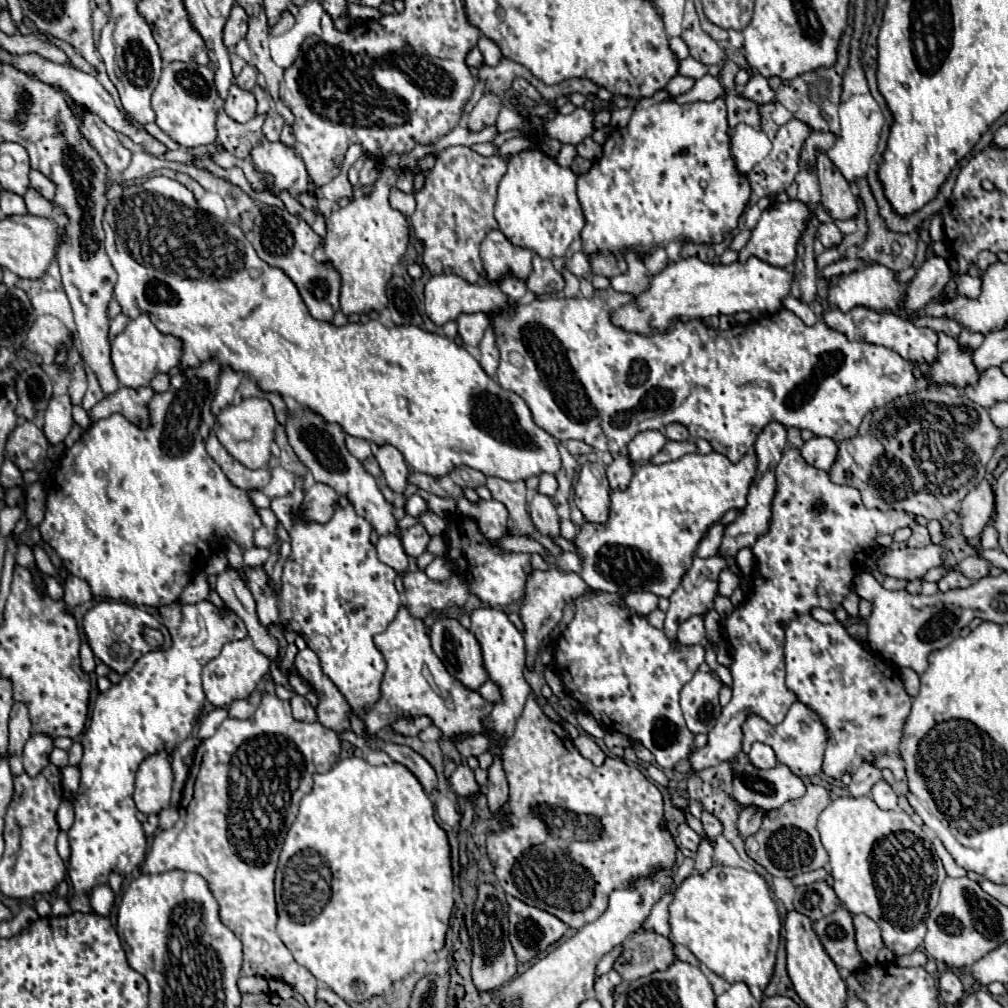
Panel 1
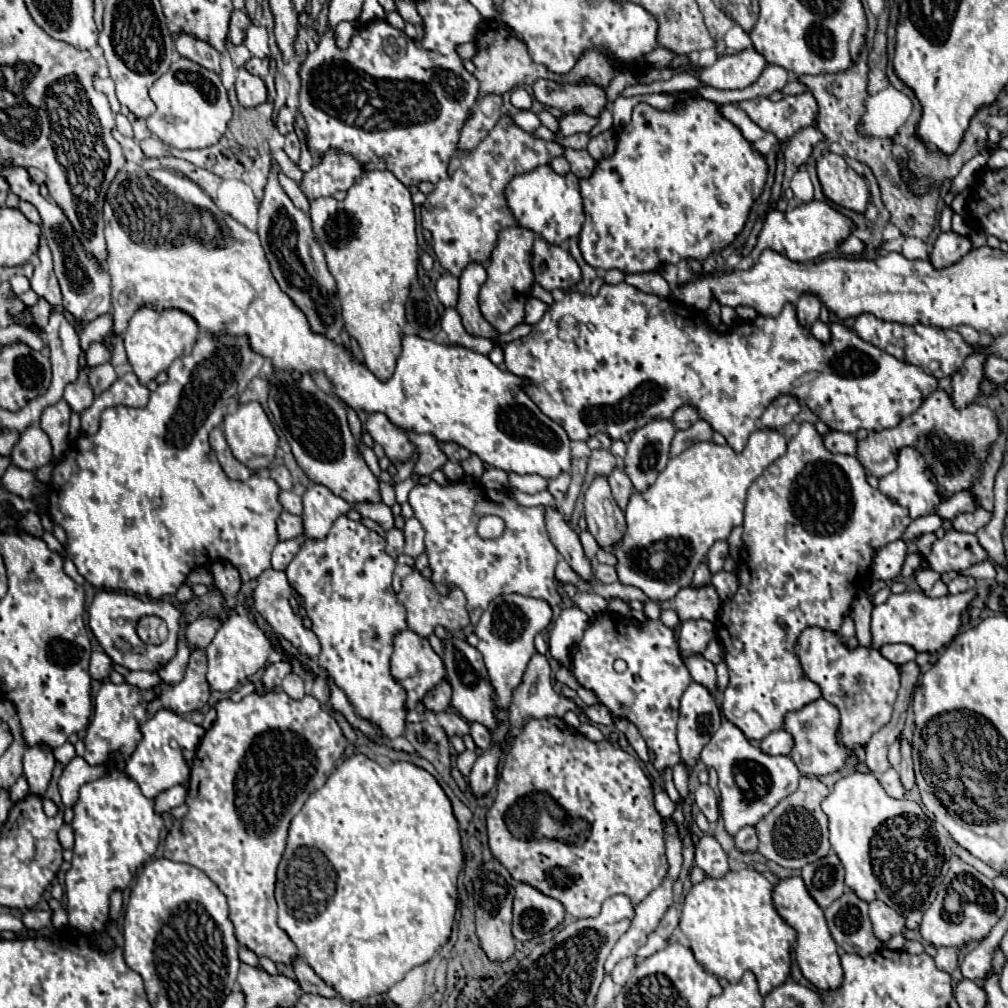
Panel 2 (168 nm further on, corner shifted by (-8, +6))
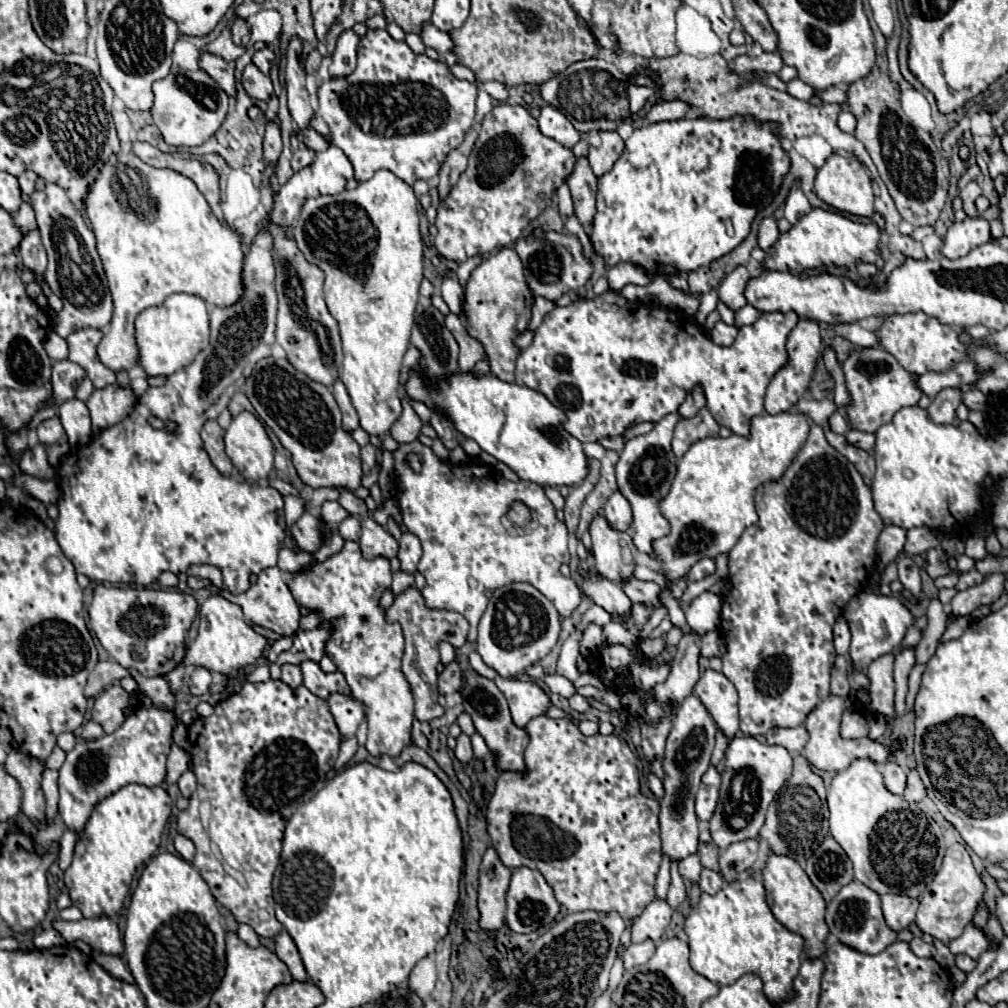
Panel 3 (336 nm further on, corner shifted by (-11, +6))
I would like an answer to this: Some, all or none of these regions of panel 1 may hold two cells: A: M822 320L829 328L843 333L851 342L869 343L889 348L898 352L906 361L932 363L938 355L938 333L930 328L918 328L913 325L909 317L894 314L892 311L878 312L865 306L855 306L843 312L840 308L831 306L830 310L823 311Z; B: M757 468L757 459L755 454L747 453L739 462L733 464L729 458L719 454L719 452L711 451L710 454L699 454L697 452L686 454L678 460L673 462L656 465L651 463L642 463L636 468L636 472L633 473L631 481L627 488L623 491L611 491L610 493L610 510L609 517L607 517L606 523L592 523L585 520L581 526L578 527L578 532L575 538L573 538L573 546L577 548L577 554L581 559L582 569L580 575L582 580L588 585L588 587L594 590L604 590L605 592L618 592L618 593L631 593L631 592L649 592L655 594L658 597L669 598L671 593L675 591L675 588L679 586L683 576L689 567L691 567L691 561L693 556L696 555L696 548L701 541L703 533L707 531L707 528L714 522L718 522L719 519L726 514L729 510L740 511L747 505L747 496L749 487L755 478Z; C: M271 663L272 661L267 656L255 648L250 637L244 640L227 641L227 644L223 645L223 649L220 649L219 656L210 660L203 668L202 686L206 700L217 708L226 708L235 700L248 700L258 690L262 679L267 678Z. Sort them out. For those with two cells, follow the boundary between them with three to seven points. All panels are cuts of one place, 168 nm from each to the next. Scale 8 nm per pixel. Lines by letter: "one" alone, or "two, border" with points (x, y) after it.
A: one
B: one
C: one

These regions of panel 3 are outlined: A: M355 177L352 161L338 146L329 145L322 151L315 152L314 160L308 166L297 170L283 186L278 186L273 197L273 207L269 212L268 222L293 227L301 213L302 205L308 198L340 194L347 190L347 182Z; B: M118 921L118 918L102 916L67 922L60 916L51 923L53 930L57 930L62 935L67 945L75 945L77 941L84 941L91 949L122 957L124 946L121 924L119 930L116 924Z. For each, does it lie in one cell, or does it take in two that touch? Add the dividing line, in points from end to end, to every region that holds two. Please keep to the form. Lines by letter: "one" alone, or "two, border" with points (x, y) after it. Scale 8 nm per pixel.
A: one
B: one

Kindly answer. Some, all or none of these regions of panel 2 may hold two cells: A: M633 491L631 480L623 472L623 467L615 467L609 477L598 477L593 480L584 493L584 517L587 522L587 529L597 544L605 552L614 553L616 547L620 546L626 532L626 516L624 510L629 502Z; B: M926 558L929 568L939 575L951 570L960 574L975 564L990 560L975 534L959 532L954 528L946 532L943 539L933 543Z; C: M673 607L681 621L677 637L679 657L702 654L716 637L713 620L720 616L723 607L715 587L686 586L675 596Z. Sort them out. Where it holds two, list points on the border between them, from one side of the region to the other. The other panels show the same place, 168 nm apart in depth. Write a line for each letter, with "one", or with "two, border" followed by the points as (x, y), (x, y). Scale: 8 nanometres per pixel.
A: two, border (608, 477), (610, 494), (614, 502), (623, 511)
B: one
C: two, border (712, 620), (707, 618), (687, 618), (681, 622)

